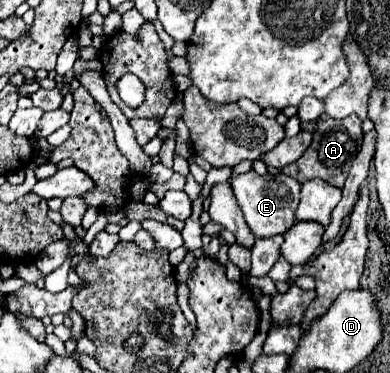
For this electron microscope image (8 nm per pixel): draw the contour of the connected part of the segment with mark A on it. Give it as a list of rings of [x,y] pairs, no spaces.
[[[322,114],[320,118],[316,118],[314,122],[314,132],[312,132],[312,144],[308,146],[306,154],[302,154],[300,160],[280,168],[280,172],[292,176],[294,180],[298,180],[300,184],[312,180],[312,178],[322,178],[324,182],[342,188],[344,180],[348,176],[348,170],[356,158],[356,154],[360,152],[360,142],[362,142],[362,120],[352,114],[344,120],[334,120],[328,118],[326,114]]]

